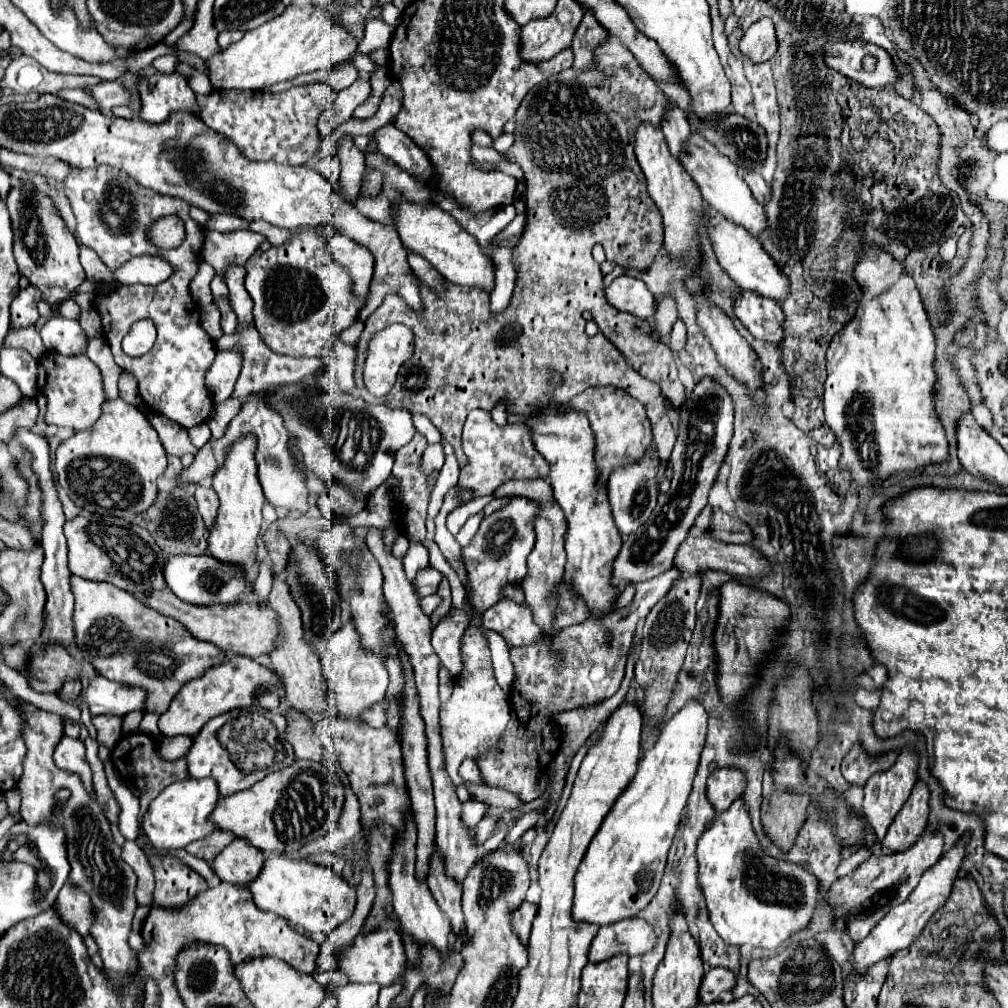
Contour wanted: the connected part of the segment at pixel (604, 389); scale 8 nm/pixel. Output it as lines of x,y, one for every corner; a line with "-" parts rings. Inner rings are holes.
592,386
582,394
576,394
568,408
584,412
590,420
594,432
594,460
598,468
598,488
606,490
608,474
622,466
632,466
640,462
646,454
646,448
652,444
652,424
646,414
646,406
632,398
626,390
616,386

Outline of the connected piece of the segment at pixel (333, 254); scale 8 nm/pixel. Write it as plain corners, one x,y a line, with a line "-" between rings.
326,234
326,236
328,236
326,250
332,262
348,270
352,280
352,294
366,302
374,274
374,254
366,246
350,240
344,234

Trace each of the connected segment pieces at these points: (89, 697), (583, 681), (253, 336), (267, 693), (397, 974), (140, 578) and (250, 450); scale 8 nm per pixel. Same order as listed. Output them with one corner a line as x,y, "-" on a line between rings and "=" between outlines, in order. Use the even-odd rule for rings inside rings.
96,676
84,692
84,700
88,702
92,716
98,716
98,714
124,716
134,710
144,712
146,696
148,692
144,688
112,682
112,680
106,680
104,676
=
672,566
664,574
658,574
656,578
636,584
636,596
628,608
626,606
618,608
604,620
592,618
562,630
552,642
552,648
564,654
564,666
560,670
552,666
552,658
548,658
548,646
544,644
516,646
512,650
510,660
516,668
516,680
512,688
514,720
508,724
508,730
504,730
500,750
496,754
488,754
488,758
478,760
480,772
488,782
488,786
502,786
520,796
524,802
532,802
542,794
536,790
536,780
540,772
546,768
546,764
550,764
560,746
560,734
556,730
556,722
552,720
552,716
562,710
602,702
618,690
624,678
624,666
638,622
644,620
650,608
660,598
664,598
664,594
670,592
670,588
680,578
682,572
676,566
-
606,630
612,630
614,640
604,644
=
256,328
244,330
240,334
230,334
230,336
218,338
216,340
216,350
226,350
226,348
242,348
242,354
244,354
242,372
240,372
240,376
236,380
236,388
232,392
232,396
236,396
240,400
244,396
248,396
250,392
264,390
264,386
284,384
284,382
300,382
302,378
312,376
312,374
320,372
320,368
322,368
322,360
320,358
292,358
292,356
282,356
282,354
270,352
266,342
262,340
262,336
260,336
260,332
=
230,656
230,660
222,662
220,666
210,668
202,678
188,680
180,692
174,696
170,708
160,716
160,732
164,736
196,736
202,726
232,708
264,708
264,710
278,710
280,696
284,692
284,682
278,672
258,664
248,656
=
396,926
378,928
368,936
358,936
354,940
354,946
346,950
346,954
340,960
340,968
348,974
350,982
376,982
380,986
390,986
396,982
402,982
406,972
406,952
404,952
404,940
398,934
=
82,512
64,524
64,534
68,538
68,566
72,574
88,580
110,582
116,588
134,594
138,600
146,598
146,594
154,590
166,588
166,556
146,528
110,514
=
244,434
230,444
224,464
212,476
212,488
220,498
220,510
216,530
212,530
208,536
210,554
218,560
238,564
248,576
254,568
254,548
262,524
262,504
266,500
258,480
254,456
256,456
256,438
252,434

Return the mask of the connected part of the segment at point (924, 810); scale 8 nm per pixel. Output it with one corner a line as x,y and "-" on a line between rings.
918,780
910,798
890,824
882,840
882,846
886,846
892,852
900,852
912,846
920,838
920,834
924,834
928,814
930,814
930,790
924,782

